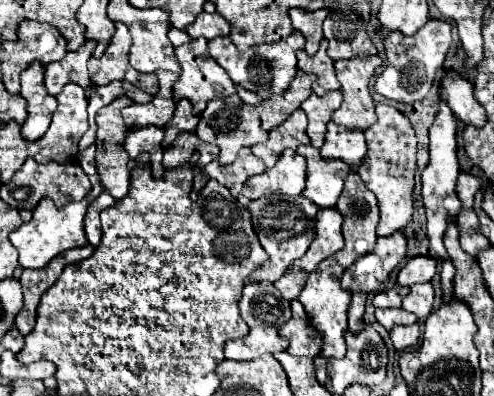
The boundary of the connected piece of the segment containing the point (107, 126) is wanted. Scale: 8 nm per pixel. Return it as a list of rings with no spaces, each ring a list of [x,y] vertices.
[[[121,96],[117,100],[113,100],[109,106],[101,108],[99,114],[97,114],[97,170],[99,170],[99,178],[101,178],[101,184],[103,188],[115,198],[123,198],[127,192],[129,192],[129,154],[125,152],[123,148],[123,142],[125,142],[125,136],[127,136],[127,128],[125,128],[125,122],[123,122],[123,116],[121,116],[121,110],[125,106],[129,106],[133,100],[127,98],[127,96]]]

